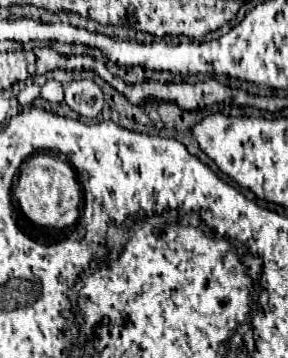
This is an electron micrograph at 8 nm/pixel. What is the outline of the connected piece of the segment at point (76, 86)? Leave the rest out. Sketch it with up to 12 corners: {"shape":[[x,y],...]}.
{"shape":[[91,79],[71,81],[65,103],[81,117],[101,113],[103,91]]}

